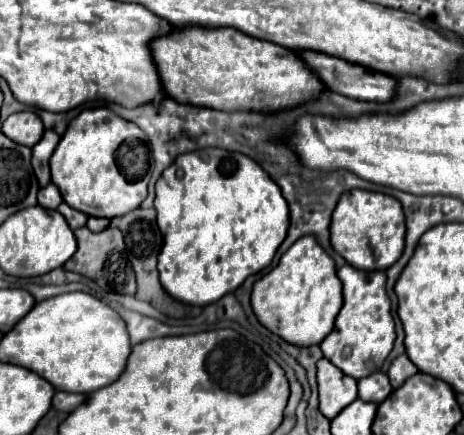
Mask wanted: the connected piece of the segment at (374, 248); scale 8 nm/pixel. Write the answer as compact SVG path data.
M352 189L340 195L338 205L332 213L330 223L330 243L338 255L342 255L352 267L364 271L388 269L398 261L404 249L406 219L400 203L384 193Z

